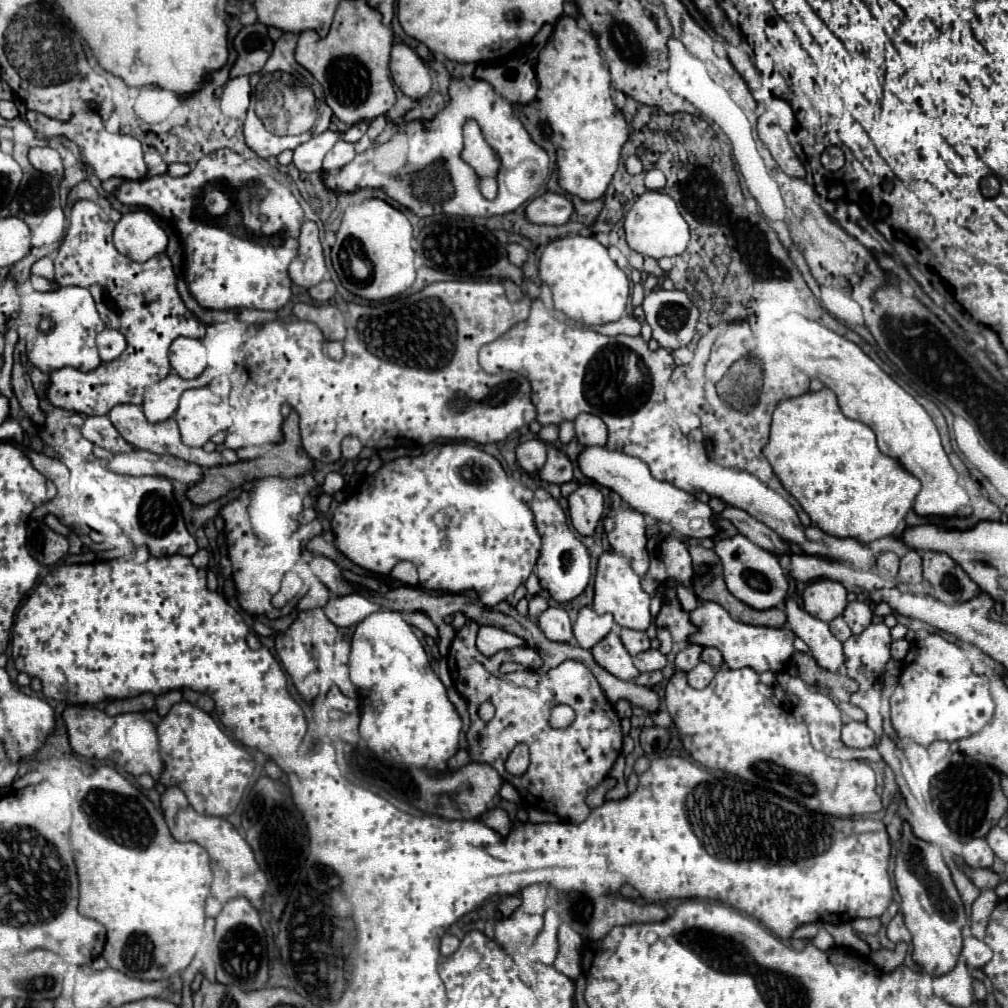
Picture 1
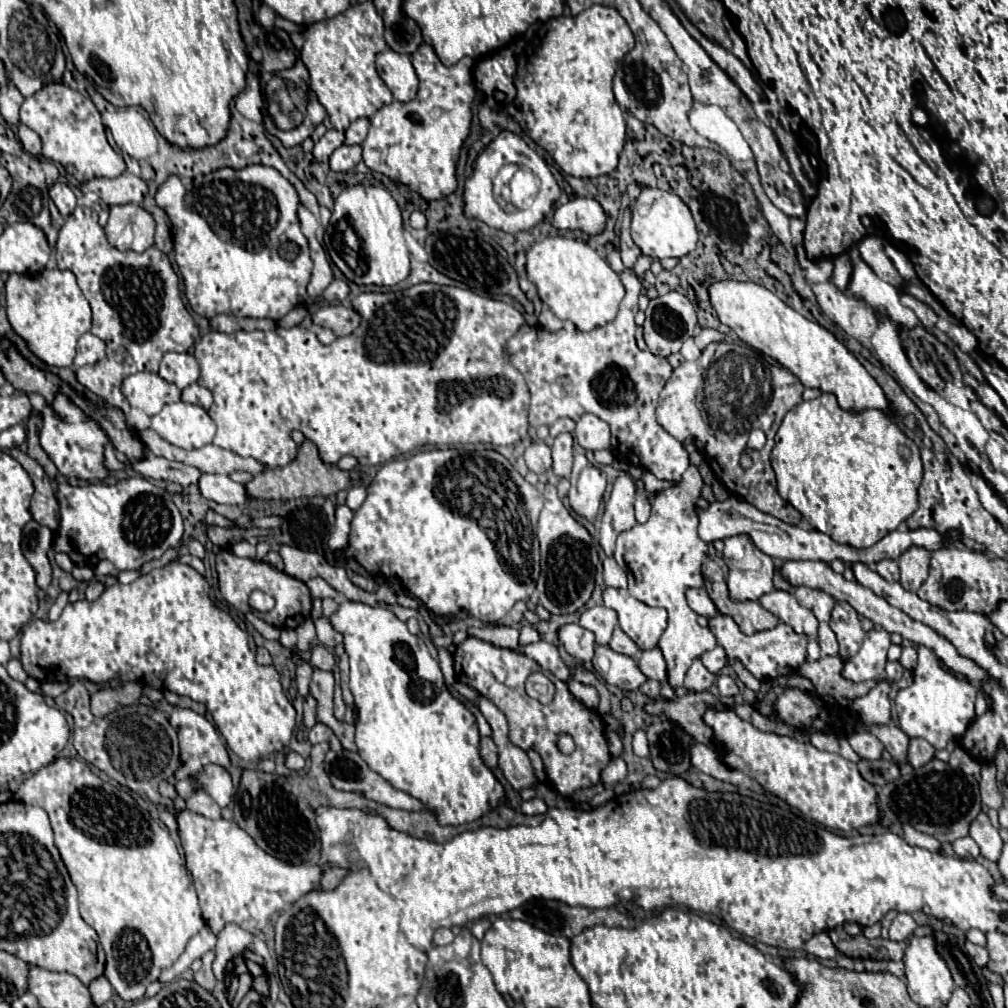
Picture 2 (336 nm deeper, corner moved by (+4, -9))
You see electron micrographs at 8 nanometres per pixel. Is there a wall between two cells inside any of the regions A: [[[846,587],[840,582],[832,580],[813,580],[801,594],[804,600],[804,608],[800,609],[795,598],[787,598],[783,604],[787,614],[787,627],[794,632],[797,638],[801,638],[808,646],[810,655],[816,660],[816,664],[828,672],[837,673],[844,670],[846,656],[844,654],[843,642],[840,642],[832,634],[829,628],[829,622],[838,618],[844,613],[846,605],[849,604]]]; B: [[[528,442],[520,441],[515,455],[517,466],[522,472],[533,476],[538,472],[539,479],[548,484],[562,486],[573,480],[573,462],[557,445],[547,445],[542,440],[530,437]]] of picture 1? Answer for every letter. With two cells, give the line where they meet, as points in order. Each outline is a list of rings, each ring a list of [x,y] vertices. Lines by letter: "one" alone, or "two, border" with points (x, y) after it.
A: two, border (803, 609), (816, 617), (828, 623)
B: two, border (547, 445), (545, 462), (538, 471)

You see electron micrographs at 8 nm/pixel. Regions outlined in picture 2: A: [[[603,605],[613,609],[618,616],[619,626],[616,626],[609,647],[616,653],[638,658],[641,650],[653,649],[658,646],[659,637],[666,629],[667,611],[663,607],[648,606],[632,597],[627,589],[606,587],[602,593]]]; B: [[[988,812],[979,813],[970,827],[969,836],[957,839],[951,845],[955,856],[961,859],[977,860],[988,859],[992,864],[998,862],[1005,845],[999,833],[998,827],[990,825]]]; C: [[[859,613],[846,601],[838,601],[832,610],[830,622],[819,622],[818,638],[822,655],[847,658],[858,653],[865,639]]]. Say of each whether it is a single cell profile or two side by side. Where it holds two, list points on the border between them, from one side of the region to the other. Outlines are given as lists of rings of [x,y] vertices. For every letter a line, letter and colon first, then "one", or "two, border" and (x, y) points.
A: two, border (619, 625), (629, 637), (641, 649)
B: two, border (968, 836), (977, 844), (982, 858)
C: two, border (829, 622), (829, 627), (837, 638), (839, 656)

